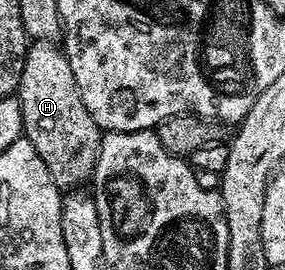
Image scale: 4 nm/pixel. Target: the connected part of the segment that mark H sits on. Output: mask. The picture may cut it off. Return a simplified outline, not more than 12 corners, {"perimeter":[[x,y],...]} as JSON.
{"perimeter":[[35,40],[16,100],[54,182],[93,178],[104,133],[65,52]]}

